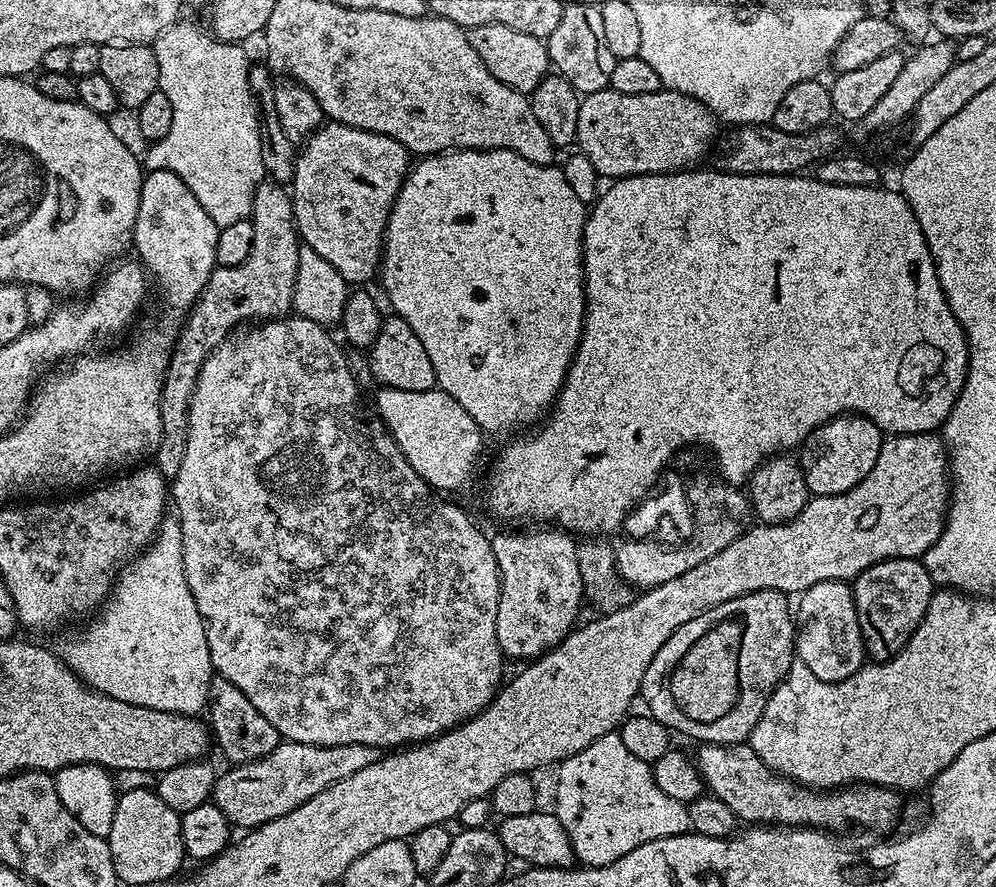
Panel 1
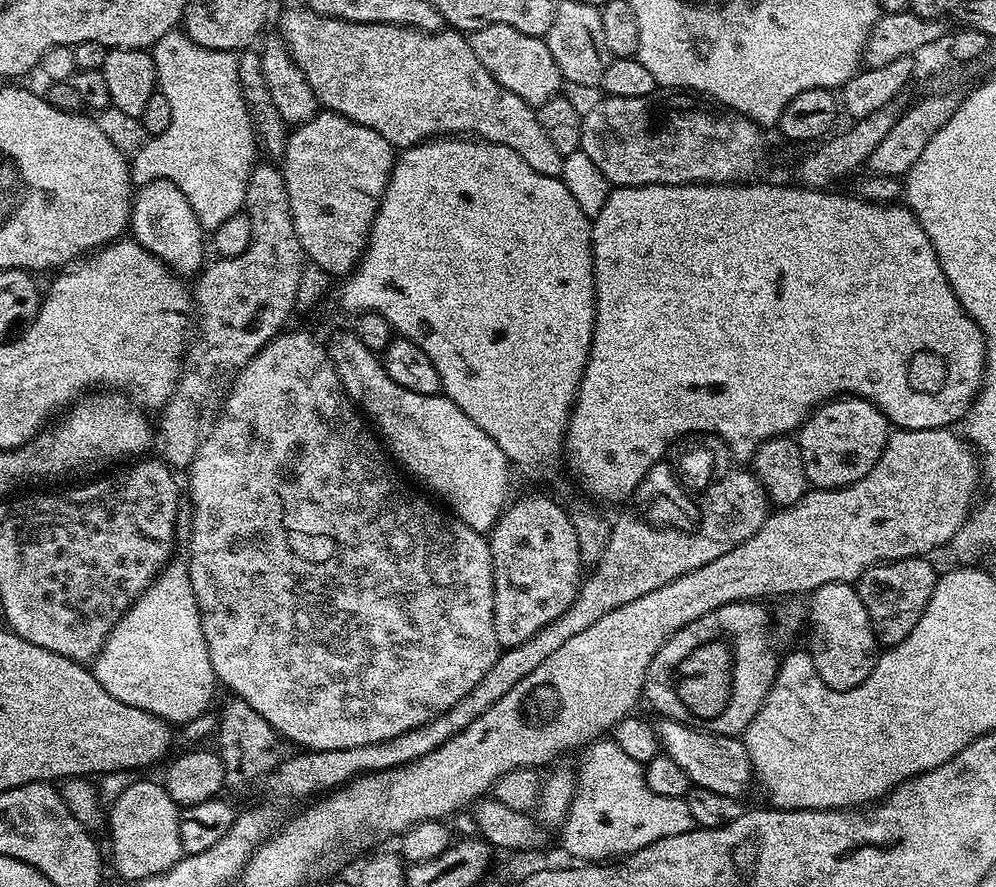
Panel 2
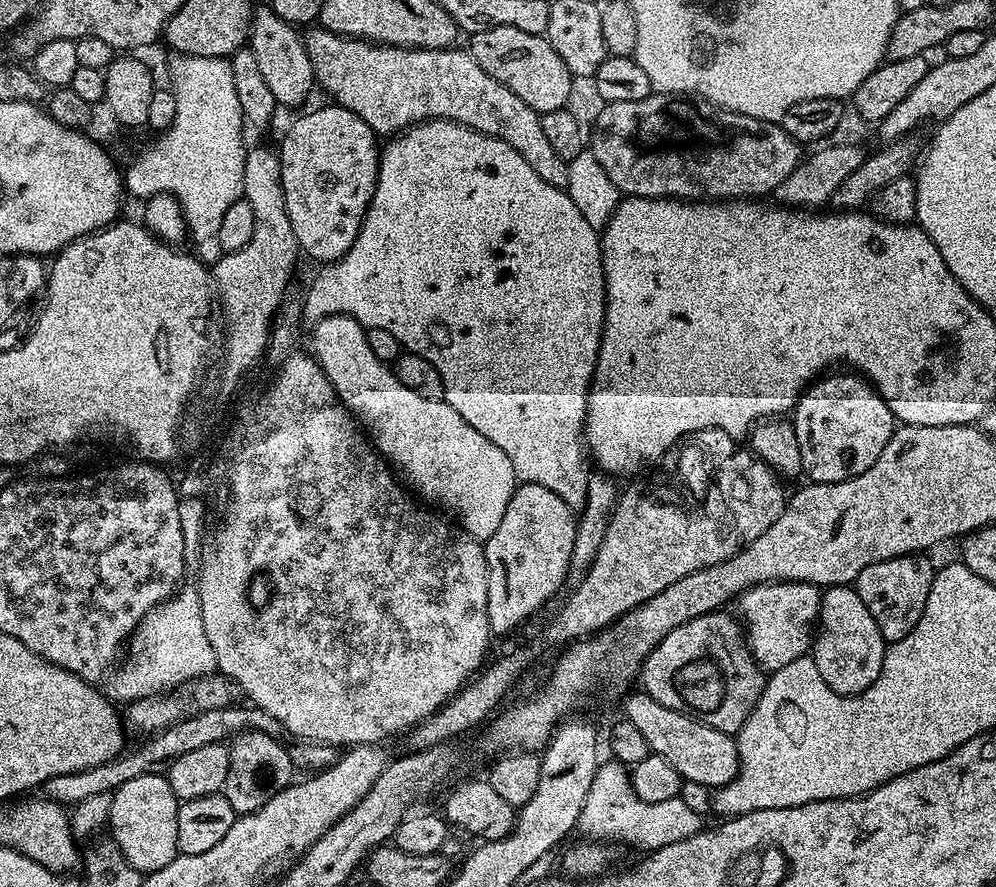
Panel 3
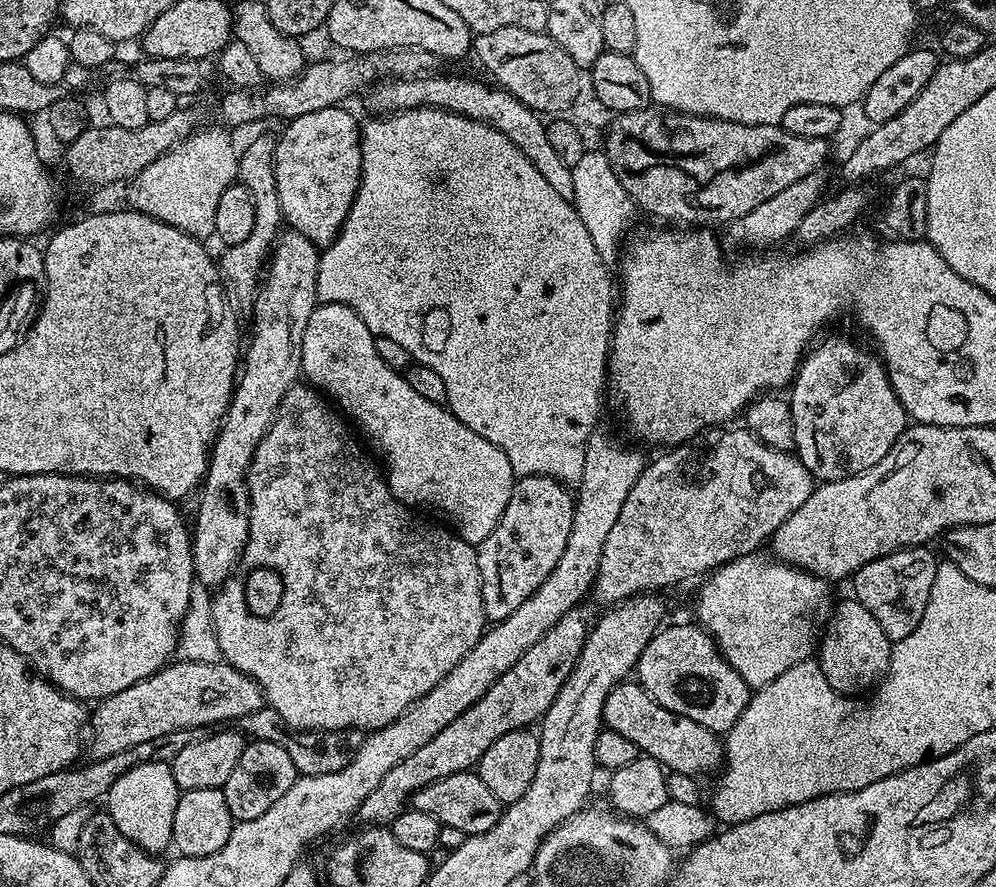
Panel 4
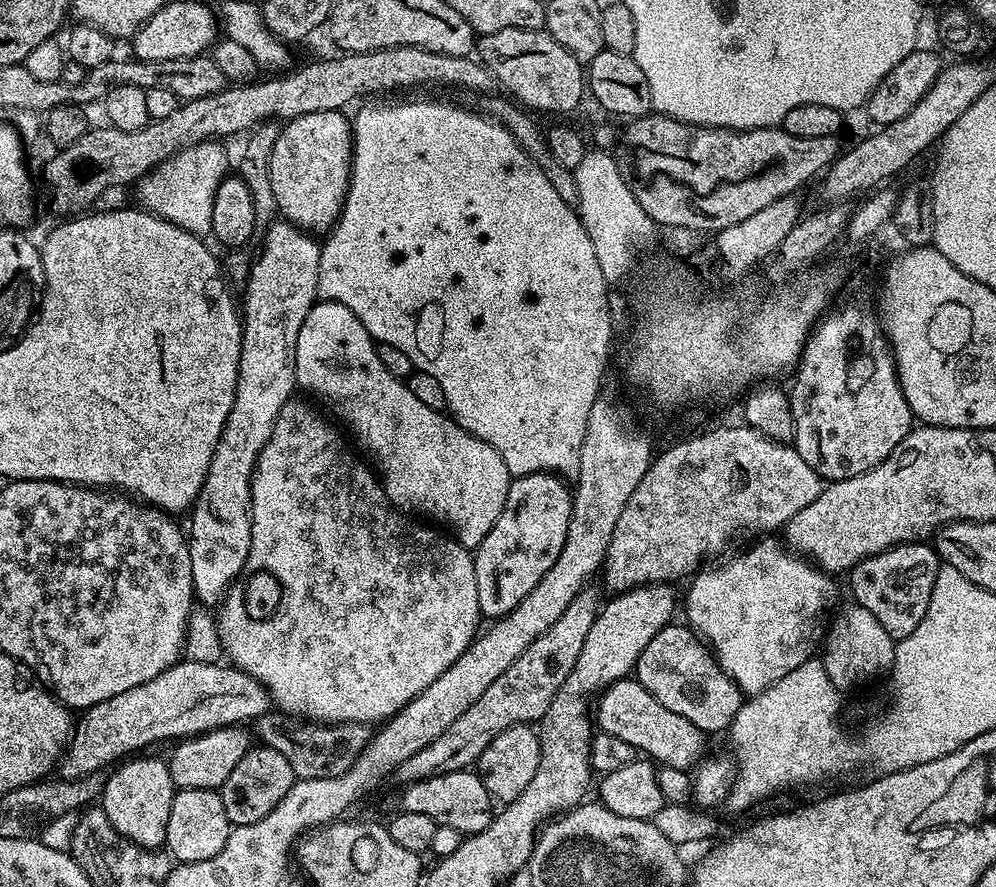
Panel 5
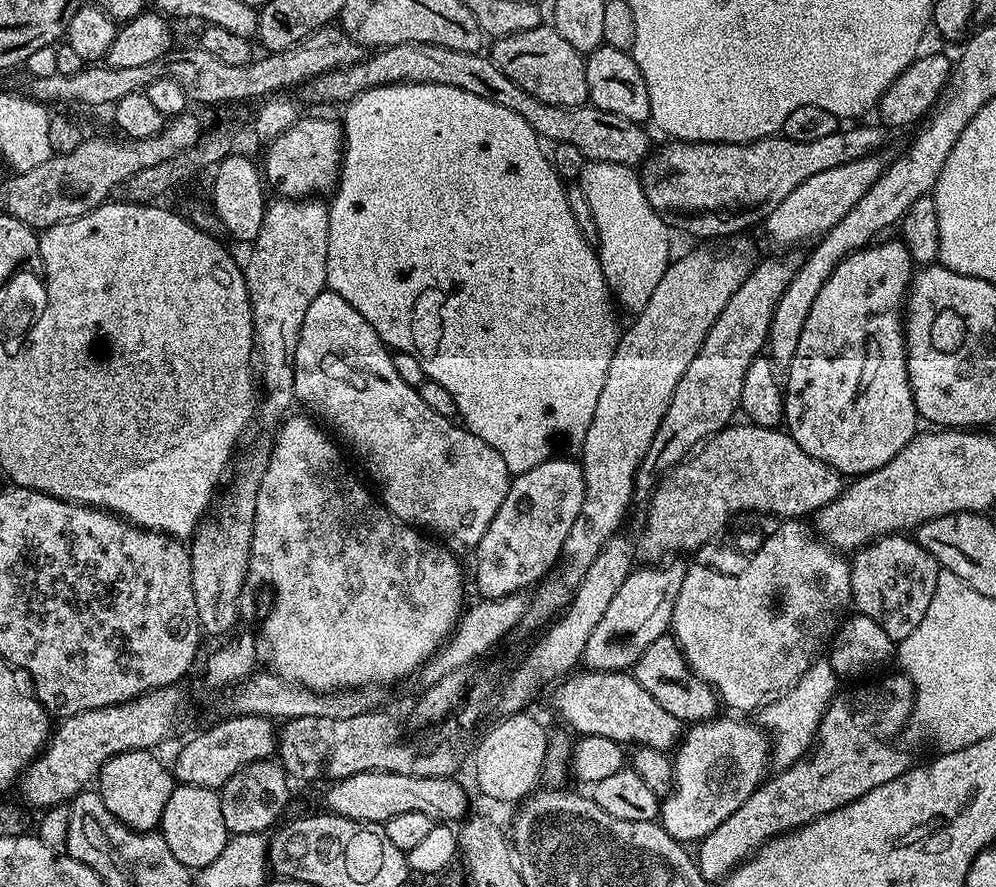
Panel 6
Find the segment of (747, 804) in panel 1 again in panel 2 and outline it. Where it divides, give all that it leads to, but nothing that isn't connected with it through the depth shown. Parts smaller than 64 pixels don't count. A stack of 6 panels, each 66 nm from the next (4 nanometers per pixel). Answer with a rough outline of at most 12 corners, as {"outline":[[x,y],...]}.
{"outline":[[663,718],[663,755],[697,788],[731,798],[753,783],[743,739]]}

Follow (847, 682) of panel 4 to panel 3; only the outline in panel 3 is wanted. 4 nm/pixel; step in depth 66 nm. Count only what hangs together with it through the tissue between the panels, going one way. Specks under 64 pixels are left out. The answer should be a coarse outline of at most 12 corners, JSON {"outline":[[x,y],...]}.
{"outline":[[828,586],[812,660],[843,696],[865,692],[886,641],[852,586]]}

